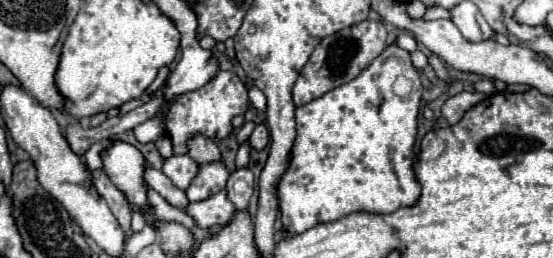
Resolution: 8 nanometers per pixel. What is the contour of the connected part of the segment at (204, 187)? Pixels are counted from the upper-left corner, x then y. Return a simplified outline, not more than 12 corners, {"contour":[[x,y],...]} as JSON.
{"contour":[[223,162],[199,166],[187,188],[191,202],[207,200],[225,188]]}

